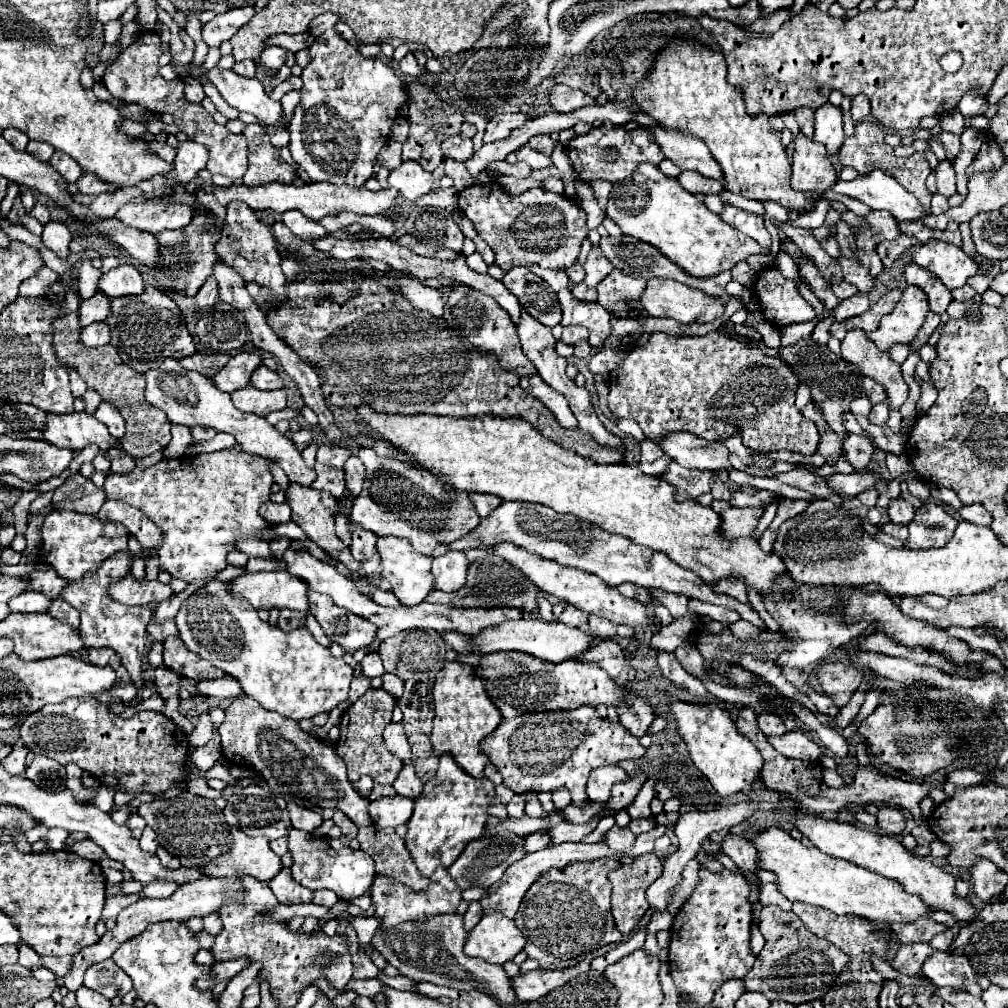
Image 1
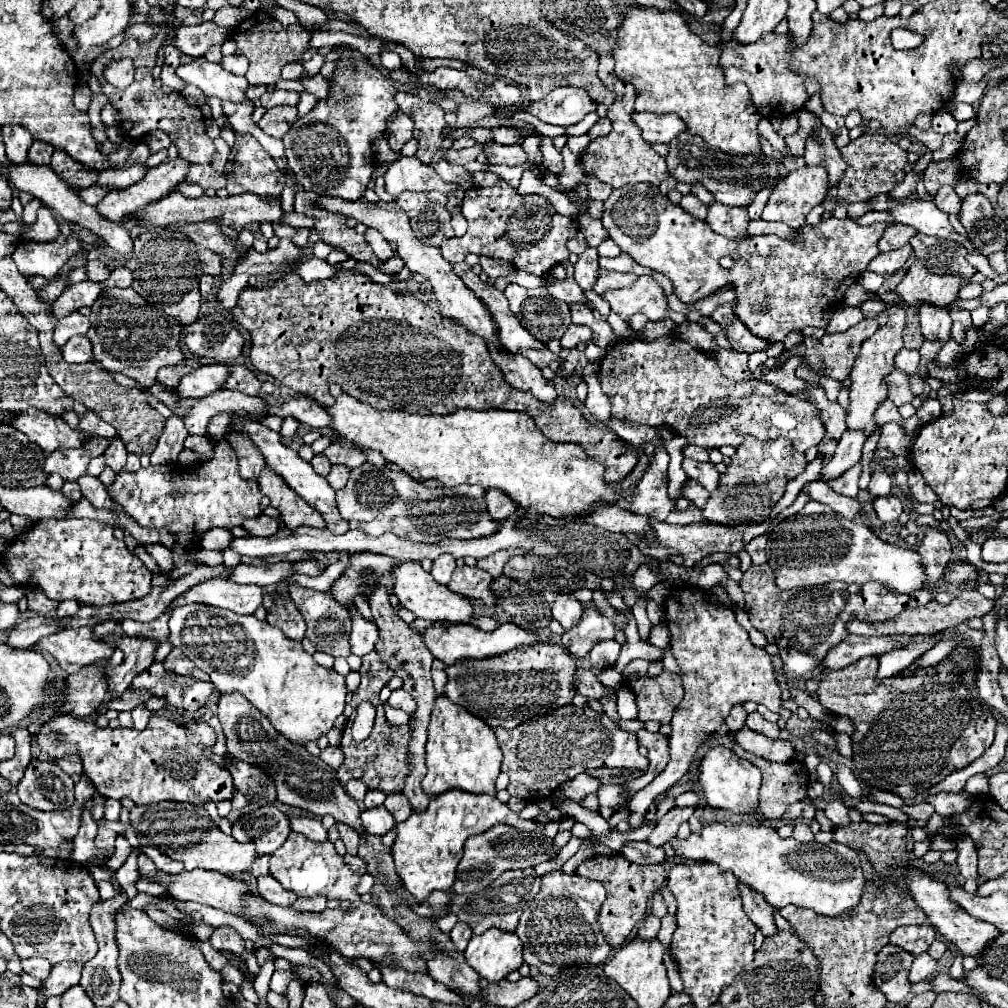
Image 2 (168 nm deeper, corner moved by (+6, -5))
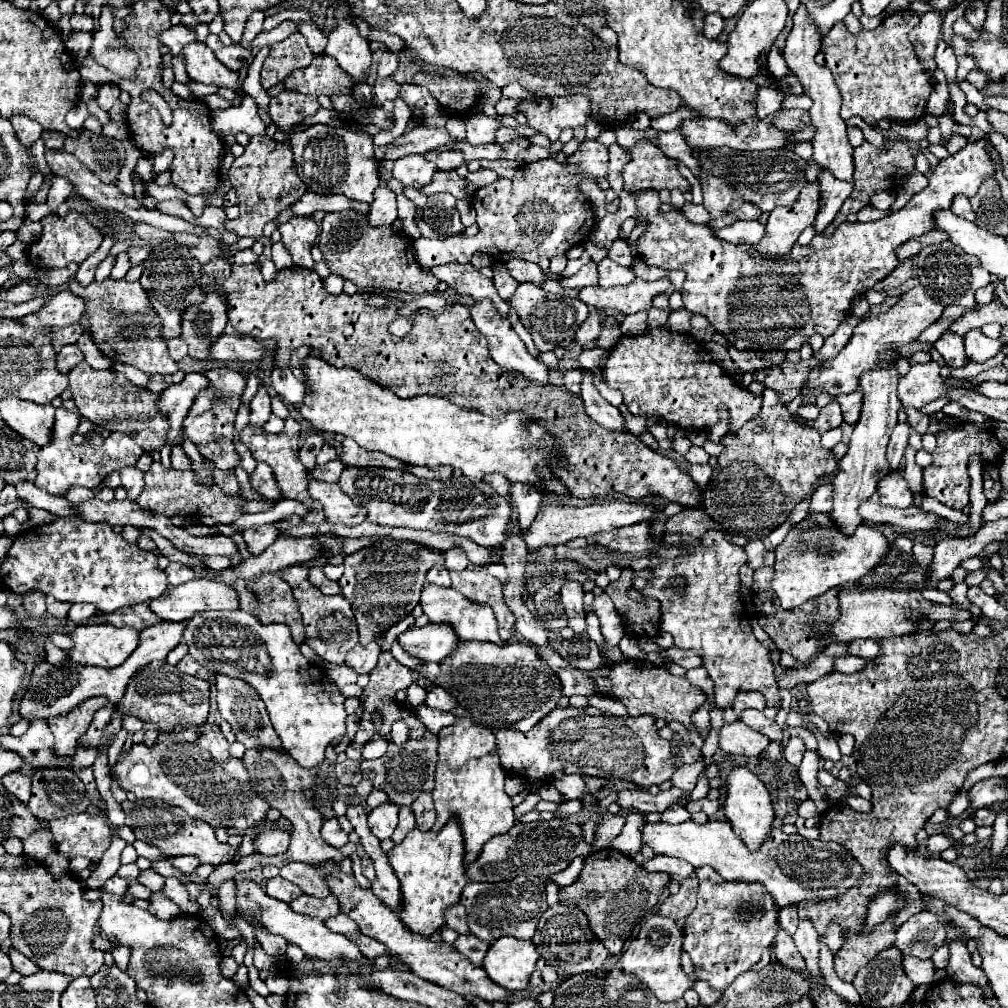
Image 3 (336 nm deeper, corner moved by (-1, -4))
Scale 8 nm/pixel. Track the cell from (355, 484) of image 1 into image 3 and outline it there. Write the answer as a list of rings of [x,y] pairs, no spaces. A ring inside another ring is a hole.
[[[331,460],[323,466],[315,466],[315,480],[323,480],[323,482],[337,482],[341,472],[343,472],[343,464],[339,460]]]

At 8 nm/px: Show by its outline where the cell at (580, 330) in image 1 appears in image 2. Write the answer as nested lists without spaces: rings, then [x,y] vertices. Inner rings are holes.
[[[570,325],[568,331],[562,335],[560,345],[564,349],[574,349],[580,343],[590,343],[592,341],[592,331],[588,327],[580,327],[580,325]]]

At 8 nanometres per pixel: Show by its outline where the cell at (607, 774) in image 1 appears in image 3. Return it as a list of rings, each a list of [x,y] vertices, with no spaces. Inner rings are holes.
[[[565,772],[553,774],[551,784],[553,784],[567,800],[581,798],[581,794],[585,792],[585,782],[583,782],[583,778],[581,778],[579,774],[565,774]]]

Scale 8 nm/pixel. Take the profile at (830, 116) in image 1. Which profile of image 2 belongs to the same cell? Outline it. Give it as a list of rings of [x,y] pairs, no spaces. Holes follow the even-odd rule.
[[[820,125],[816,131],[810,133],[806,139],[806,153],[804,153],[806,165],[822,165],[828,171],[830,185],[836,185],[840,177],[844,175],[846,163],[840,157],[840,151],[834,143],[834,137],[828,127]]]

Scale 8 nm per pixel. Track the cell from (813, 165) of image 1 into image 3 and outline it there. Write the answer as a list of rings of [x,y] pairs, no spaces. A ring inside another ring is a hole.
[[[807,184],[793,206],[777,206],[769,214],[765,236],[753,246],[757,252],[785,256],[791,252],[799,234],[813,224],[819,212],[819,184]]]

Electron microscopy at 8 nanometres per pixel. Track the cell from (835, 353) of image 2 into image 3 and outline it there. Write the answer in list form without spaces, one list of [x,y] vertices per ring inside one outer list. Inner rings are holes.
[[[811,358],[809,362],[801,360],[797,364],[785,360],[781,366],[777,368],[765,368],[765,370],[757,370],[753,372],[753,380],[763,384],[765,388],[771,388],[779,394],[779,404],[787,406],[791,400],[795,400],[807,380],[807,374],[811,372],[811,368],[817,366],[817,360]]]

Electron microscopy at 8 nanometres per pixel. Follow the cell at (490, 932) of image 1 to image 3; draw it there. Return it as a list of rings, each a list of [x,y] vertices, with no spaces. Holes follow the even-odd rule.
[[[499,938],[491,944],[483,968],[495,984],[511,992],[521,992],[529,986],[537,960],[539,952],[531,940]]]

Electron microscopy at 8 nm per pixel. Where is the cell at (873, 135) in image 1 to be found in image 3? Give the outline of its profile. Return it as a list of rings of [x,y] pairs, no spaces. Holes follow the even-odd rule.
[[[887,140],[883,150],[877,150],[873,144],[863,142],[859,148],[855,148],[853,158],[855,158],[855,188],[841,208],[843,214],[849,214],[849,212],[857,214],[861,208],[869,206],[869,200],[873,194],[877,194],[881,190],[897,188],[901,184],[901,180],[915,170],[913,168],[913,154],[909,152],[909,144],[897,142],[897,140]]]

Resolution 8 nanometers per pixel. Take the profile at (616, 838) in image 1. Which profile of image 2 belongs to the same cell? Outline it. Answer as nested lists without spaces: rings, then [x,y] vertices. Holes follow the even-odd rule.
[[[628,841],[622,845],[620,855],[624,855],[628,861],[638,865],[650,865],[650,863],[664,863],[666,855],[660,847],[652,847],[646,841]]]

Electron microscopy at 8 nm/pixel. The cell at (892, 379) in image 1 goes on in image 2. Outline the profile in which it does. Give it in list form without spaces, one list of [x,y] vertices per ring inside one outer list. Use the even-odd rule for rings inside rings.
[[[892,369],[892,373],[888,373],[888,377],[884,377],[884,383],[888,387],[888,399],[900,407],[904,403],[910,403],[914,399],[910,385],[908,385],[908,375],[902,373],[900,369]]]

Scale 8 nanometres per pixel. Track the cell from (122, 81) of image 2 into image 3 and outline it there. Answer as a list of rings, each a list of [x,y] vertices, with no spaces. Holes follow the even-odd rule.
[[[103,6],[99,30],[93,32],[93,48],[89,54],[111,72],[127,78],[137,70],[137,54],[125,46],[125,42],[113,32],[113,8]]]

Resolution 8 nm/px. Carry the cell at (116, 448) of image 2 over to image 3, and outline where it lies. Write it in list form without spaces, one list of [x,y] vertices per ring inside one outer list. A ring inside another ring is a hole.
[[[129,466],[121,470],[121,480],[123,480],[123,488],[127,490],[127,498],[129,500],[137,500],[139,492],[143,492],[143,472],[139,472],[137,468]]]

